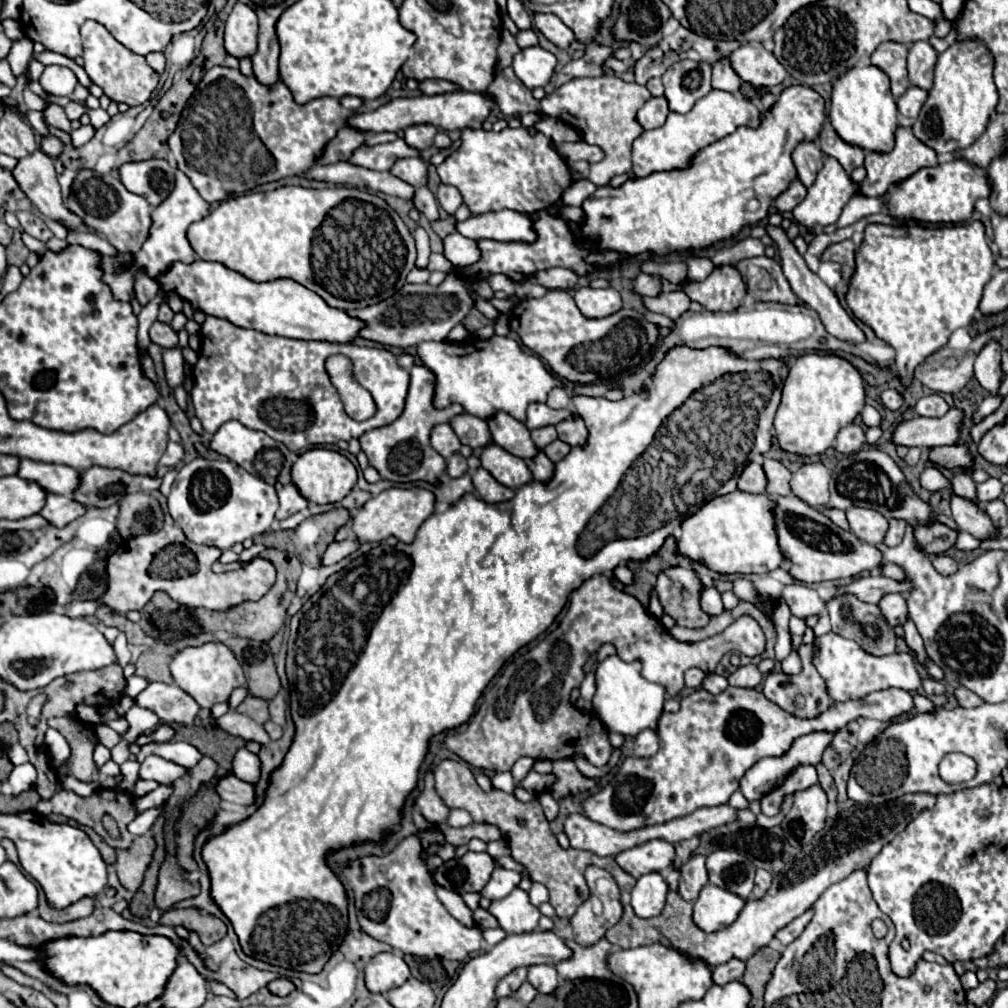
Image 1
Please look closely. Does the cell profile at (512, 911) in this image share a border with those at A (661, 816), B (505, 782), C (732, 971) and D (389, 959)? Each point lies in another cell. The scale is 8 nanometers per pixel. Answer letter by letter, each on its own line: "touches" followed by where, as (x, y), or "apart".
A: apart
B: apart
C: apart
D: apart

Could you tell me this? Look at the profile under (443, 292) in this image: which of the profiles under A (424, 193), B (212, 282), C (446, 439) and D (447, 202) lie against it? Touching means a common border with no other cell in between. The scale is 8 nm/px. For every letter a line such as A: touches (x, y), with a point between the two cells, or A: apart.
A: apart
B: touches (358, 319)
C: apart
D: apart

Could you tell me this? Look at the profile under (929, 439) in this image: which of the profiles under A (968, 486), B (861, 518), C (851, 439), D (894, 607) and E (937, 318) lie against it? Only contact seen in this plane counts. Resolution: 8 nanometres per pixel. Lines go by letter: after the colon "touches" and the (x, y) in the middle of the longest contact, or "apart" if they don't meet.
A: apart
B: apart
C: apart
D: apart
E: apart

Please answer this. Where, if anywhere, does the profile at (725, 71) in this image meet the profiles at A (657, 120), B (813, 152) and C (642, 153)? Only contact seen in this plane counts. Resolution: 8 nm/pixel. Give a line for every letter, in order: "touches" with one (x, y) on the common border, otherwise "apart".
A: apart
B: apart
C: touches (725, 91)

